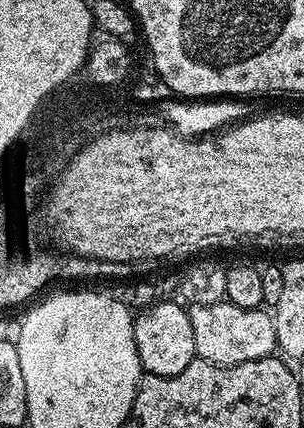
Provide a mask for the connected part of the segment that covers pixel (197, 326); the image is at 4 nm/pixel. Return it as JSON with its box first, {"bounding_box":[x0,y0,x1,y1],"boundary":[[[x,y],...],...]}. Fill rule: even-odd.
{"bounding_box":[190,301,276,367],"boundary":[[[216,301],[190,308],[193,325],[193,341],[198,358],[222,367],[241,365],[245,361],[257,361],[276,350],[275,321],[263,309],[238,308],[228,301]]]}

